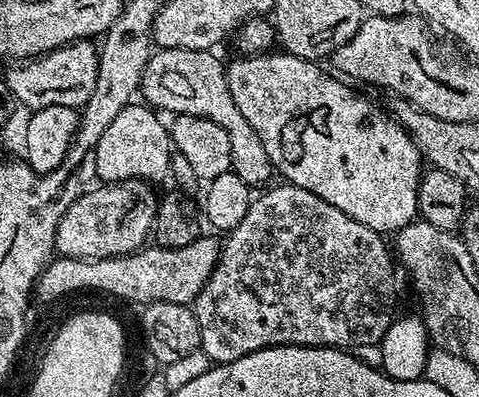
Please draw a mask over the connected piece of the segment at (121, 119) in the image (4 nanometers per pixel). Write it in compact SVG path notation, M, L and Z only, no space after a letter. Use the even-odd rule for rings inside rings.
M132 103L113 118L101 143L97 143L95 175L100 182L146 181L156 183L170 174L170 159L173 152L168 126L154 108L143 103Z

